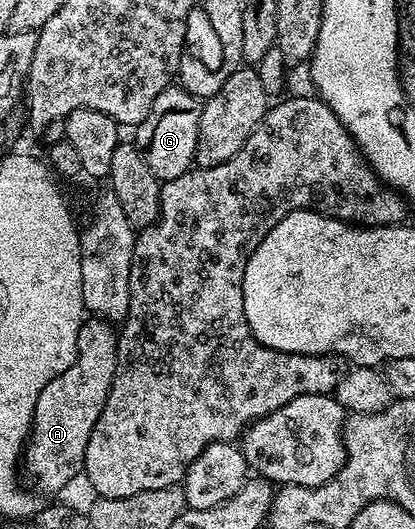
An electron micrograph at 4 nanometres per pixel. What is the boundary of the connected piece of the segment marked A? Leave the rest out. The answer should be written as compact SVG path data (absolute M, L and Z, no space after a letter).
M98 317L84 318L77 333L74 365L53 377L41 389L41 397L37 397L31 434L25 444L25 471L47 495L57 494L78 475L80 478L93 425L97 425L97 417L101 417L101 409L105 409L109 397L118 348L117 331L112 324Z

